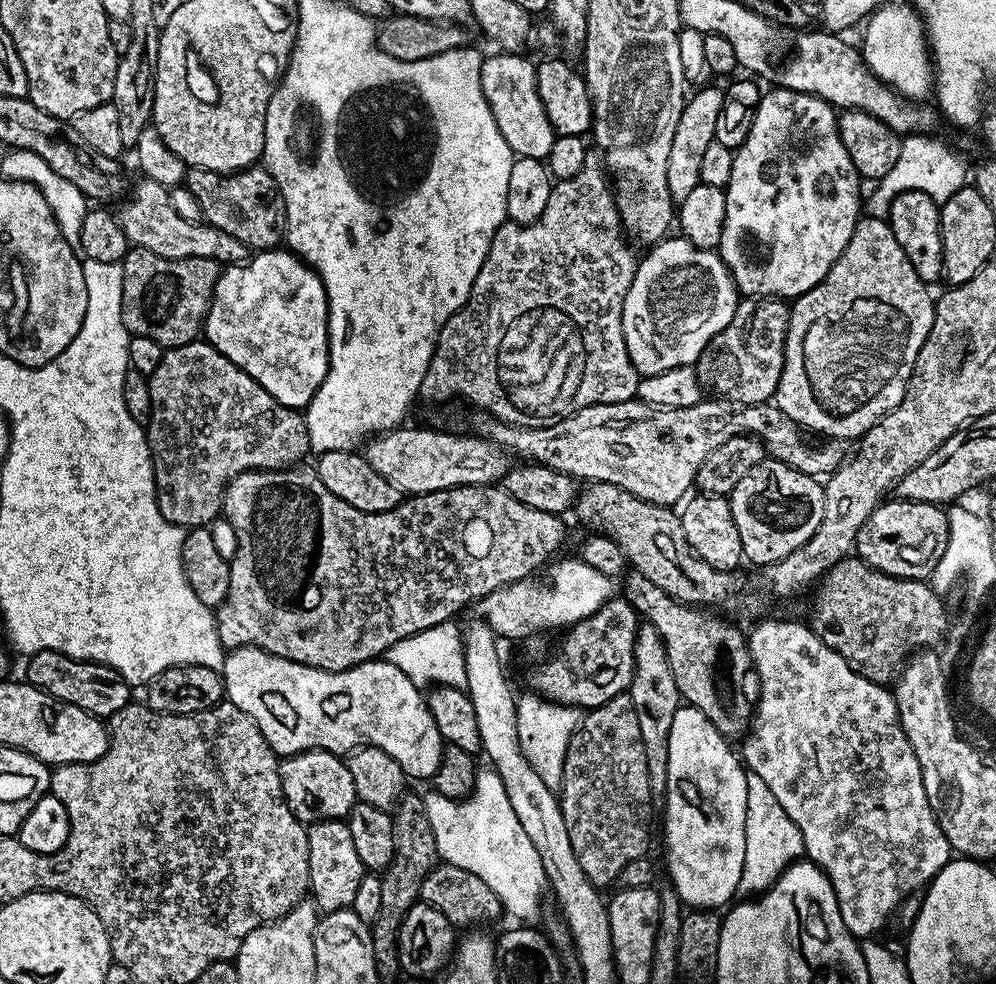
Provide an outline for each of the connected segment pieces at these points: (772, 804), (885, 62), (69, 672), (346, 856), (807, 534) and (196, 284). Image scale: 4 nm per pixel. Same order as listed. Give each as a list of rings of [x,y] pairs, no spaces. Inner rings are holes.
[[[748,772],[746,778],[746,862],[742,862],[742,878],[736,887],[736,896],[740,898],[756,898],[771,888],[773,882],[786,871],[790,865],[804,856],[802,834],[794,822],[790,822],[790,814],[782,810],[778,798],[774,798],[770,786],[758,778],[758,774]]]
[[[884,2],[867,17],[863,28],[862,55],[868,69],[883,84],[893,88],[900,95],[908,97],[909,100],[923,101],[924,95],[927,92],[929,95],[934,88],[934,65],[930,59],[930,45],[926,39],[926,29],[920,13],[911,3]]]
[[[54,650],[36,652],[27,657],[26,664],[28,664],[27,683],[50,694],[55,700],[86,710],[91,716],[101,718],[112,716],[133,699],[133,685],[128,684],[113,668],[105,664],[94,664],[90,660],[75,660]]]
[[[318,820],[308,828],[308,887],[310,899],[321,913],[351,908],[365,871],[344,820]]]
[[[765,458],[734,486],[730,503],[745,561],[767,566],[798,550],[818,530],[824,509],[824,485],[815,476],[807,476],[780,460]]]
[[[132,246],[122,266],[122,322],[131,335],[154,338],[165,350],[186,346],[201,335],[221,265],[210,258],[163,259],[144,247]]]

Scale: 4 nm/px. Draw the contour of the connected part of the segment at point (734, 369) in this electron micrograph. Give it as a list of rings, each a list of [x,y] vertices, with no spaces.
[[[753,296],[737,303],[733,320],[708,343],[698,361],[703,379],[712,383],[714,391],[729,396],[736,406],[767,404],[775,397],[784,365],[789,311],[789,305],[775,296]]]

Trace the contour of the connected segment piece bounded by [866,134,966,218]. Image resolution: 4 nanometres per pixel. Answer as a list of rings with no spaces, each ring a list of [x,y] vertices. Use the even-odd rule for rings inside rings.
[[[908,134],[903,137],[900,157],[898,162],[894,162],[894,170],[875,181],[873,188],[876,189],[869,200],[867,197],[866,208],[871,215],[887,217],[894,198],[906,190],[918,190],[922,194],[930,194],[932,200],[942,202],[950,198],[950,194],[958,194],[958,190],[965,187],[966,172],[964,176],[964,164],[959,154],[934,137],[932,134]]]

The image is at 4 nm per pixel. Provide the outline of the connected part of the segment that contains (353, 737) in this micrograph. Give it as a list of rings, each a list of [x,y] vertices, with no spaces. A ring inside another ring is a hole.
[[[234,648],[225,655],[222,675],[227,703],[238,706],[238,710],[245,712],[256,723],[258,730],[262,730],[262,738],[266,738],[266,742],[272,747],[272,751],[276,753],[277,757],[293,756],[299,752],[308,752],[311,748],[321,748],[337,754],[348,754],[357,748],[367,746],[369,748],[381,748],[386,754],[390,754],[390,758],[394,758],[398,762],[398,766],[402,766],[405,777],[412,779],[413,776],[416,780],[424,780],[427,776],[429,779],[436,775],[446,745],[444,739],[440,737],[440,731],[434,722],[434,718],[430,714],[428,701],[422,695],[421,689],[416,687],[402,670],[398,670],[398,667],[389,664],[384,658],[368,660],[365,664],[359,664],[350,670],[327,672],[310,666],[302,666],[298,662],[290,662],[286,658],[278,658],[260,648]]]

